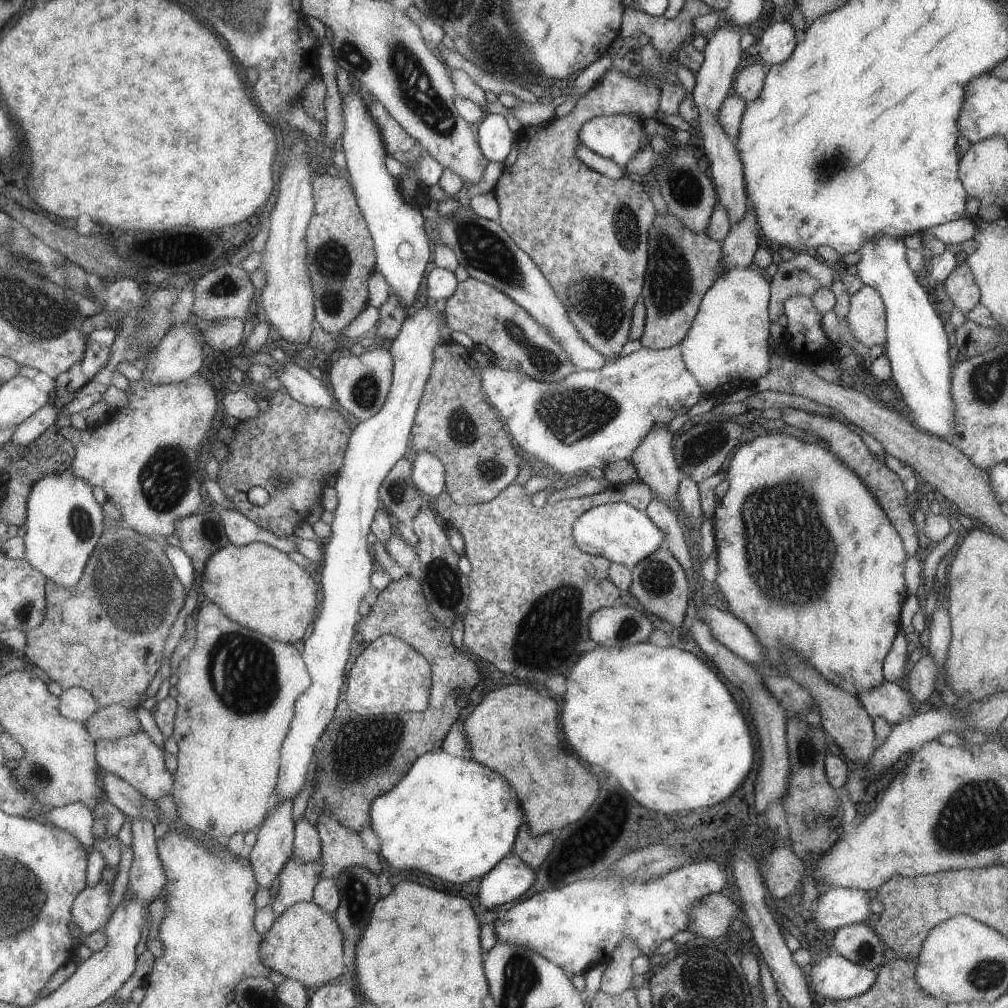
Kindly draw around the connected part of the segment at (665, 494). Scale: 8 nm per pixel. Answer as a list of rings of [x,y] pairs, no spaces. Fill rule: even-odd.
[[[655,427],[627,458],[634,466],[639,480],[655,491],[657,498],[678,509],[678,482],[682,480],[681,468],[674,458],[670,430]]]

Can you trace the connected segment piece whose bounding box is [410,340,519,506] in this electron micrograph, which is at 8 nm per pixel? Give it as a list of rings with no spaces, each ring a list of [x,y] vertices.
[[[451,340],[437,345],[434,348],[433,366],[418,402],[410,438],[417,452],[430,452],[441,461],[444,466],[444,491],[459,506],[490,501],[517,476],[519,458],[511,446],[507,432],[503,430],[503,422],[497,418],[495,409],[491,408],[485,398],[476,362],[465,347]]]

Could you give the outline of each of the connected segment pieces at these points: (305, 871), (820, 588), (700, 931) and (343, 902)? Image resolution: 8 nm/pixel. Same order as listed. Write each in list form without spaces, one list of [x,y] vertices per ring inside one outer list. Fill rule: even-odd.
[[[288,856],[276,876],[278,888],[270,902],[274,915],[279,916],[299,901],[309,902],[321,872],[320,858],[315,862],[301,862]]]
[[[751,434],[750,438],[744,441],[743,446],[732,454],[726,469],[726,479],[728,489],[725,495],[717,500],[711,519],[714,528],[714,550],[717,553],[717,575],[714,581],[728,604],[727,610],[749,627],[765,650],[768,660],[773,662],[773,666],[778,669],[779,673],[783,672],[783,666],[779,662],[782,658],[777,655],[777,648],[789,646],[807,664],[811,664],[829,684],[839,687],[851,696],[857,696],[878,687],[885,681],[881,674],[881,660],[887,654],[891,640],[899,630],[899,610],[901,610],[901,602],[908,594],[905,594],[903,574],[901,574],[906,553],[902,539],[886,517],[873,492],[841,459],[827,450],[827,447],[821,448],[819,442],[808,444],[795,437],[781,434],[764,436]],[[825,542],[833,542],[835,546],[841,544],[839,554],[835,554],[835,550],[833,550],[833,554],[829,554],[831,556],[829,562],[827,562],[829,566],[833,564],[837,568],[817,568],[817,544],[821,544],[821,548],[823,548]]]
[[[720,892],[711,893],[691,908],[690,925],[685,930],[707,939],[723,936],[731,919],[739,918],[739,914],[735,913],[736,910],[737,906]]]
[[[349,865],[348,867],[343,867],[340,870],[341,873],[337,875],[334,881],[336,887],[339,889],[339,906],[334,910],[333,915],[337,918],[338,926],[342,933],[342,942],[345,944],[345,955],[346,955],[346,972],[339,975],[335,982],[350,988],[357,994],[357,1000],[359,1003],[366,1002],[360,993],[356,990],[356,979],[354,978],[354,966],[350,965],[352,963],[352,956],[356,947],[356,940],[359,938],[361,931],[365,928],[368,923],[369,915],[375,901],[381,896],[379,895],[379,890],[377,888],[377,879],[375,873],[372,873],[367,868],[359,865]]]

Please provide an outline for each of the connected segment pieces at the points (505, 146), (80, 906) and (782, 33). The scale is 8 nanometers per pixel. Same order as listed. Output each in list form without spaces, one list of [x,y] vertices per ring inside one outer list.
[[[486,113],[484,119],[477,124],[479,150],[489,161],[503,162],[511,148],[511,130],[507,122],[498,113]]]
[[[99,880],[95,887],[86,888],[75,899],[72,909],[73,921],[87,936],[107,926],[112,914],[109,912],[111,893]]]
[[[787,21],[775,22],[763,32],[759,46],[754,51],[758,52],[764,64],[771,66],[785,62],[798,44],[795,41],[795,30]]]

